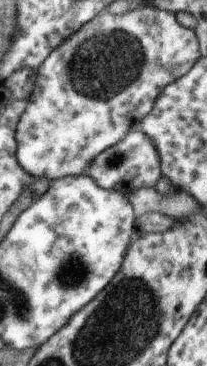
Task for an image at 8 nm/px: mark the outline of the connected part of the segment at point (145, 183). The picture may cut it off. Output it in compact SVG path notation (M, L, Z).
M131 130L121 141L100 153L83 174L90 175L103 189L114 189L127 196L135 189L154 187L162 171L154 141L143 130Z

